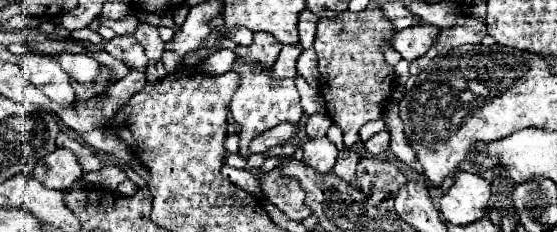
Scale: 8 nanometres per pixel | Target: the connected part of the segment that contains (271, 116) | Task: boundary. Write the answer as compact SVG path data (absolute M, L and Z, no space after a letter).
M257 32L249 46L239 46L235 50L237 60L233 62L233 70L237 70L241 74L241 84L231 100L231 114L233 114L233 120L241 126L239 154L243 160L247 160L251 156L249 142L257 134L261 134L281 122L301 122L303 108L299 104L299 92L297 92L294 78L275 80L265 71L265 68L273 66L279 52L281 52L281 44L277 44L277 40L273 40L273 36L269 36L265 32Z

